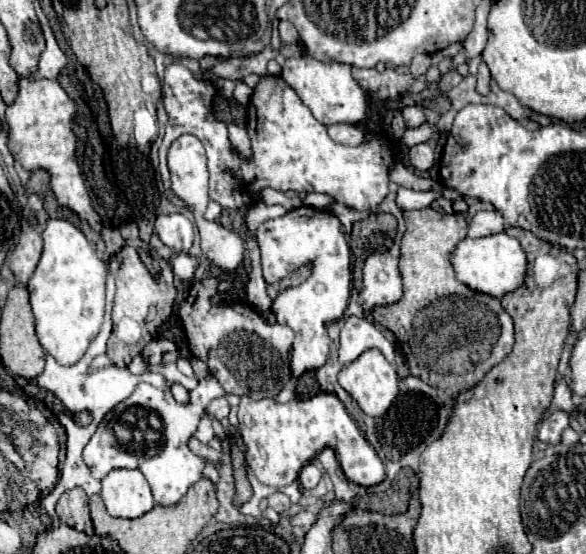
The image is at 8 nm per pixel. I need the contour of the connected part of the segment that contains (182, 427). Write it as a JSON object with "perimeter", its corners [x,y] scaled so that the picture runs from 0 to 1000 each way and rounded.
{"perimeter":[[[352,677],[338,688],[338,699],[324,709],[324,731],[304,731],[297,720],[290,720],[290,706],[239,691],[215,724],[195,735],[195,753],[212,753],[218,745],[218,760],[212,767],[229,771],[222,778],[222,789],[198,789],[188,760],[171,764],[171,771],[143,807],[143,832],[164,865],[181,861],[191,847],[239,847],[259,883],[263,908],[280,915],[297,912],[338,865],[345,865],[345,850],[355,839],[355,829],[345,829],[341,821],[324,814],[321,792],[334,782],[352,731],[362,720],[382,713],[386,706],[375,699],[365,677]]]}

